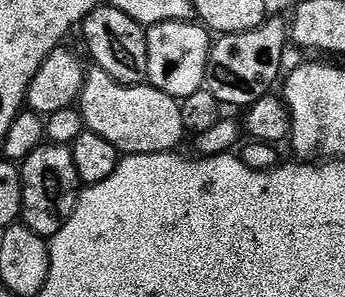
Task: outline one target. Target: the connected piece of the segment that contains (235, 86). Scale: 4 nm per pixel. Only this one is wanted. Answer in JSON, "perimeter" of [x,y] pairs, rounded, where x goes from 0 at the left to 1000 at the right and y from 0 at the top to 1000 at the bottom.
{"perimeter":[[[791,64],[730,104],[641,114],[609,155],[594,296],[626,320],[635,357],[722,360],[771,327],[809,283],[820,256],[817,202],[829,192],[829,152],[835,155],[832,88]]]}

